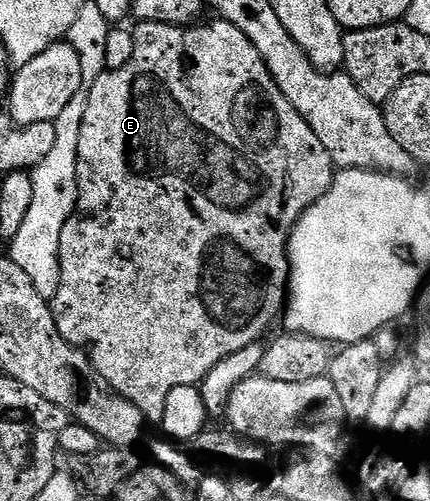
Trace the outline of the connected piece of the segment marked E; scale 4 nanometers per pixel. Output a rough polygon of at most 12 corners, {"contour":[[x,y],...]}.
{"contour":[[253,40],[86,91],[57,332],[144,419],[285,310],[337,167]]}

